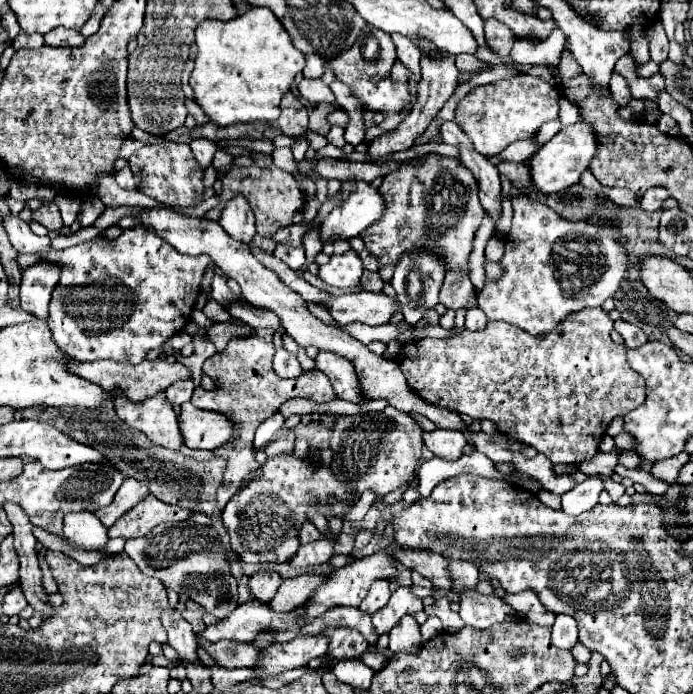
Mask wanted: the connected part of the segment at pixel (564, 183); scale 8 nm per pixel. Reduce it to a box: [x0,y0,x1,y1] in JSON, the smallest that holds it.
[529,120,597,196]

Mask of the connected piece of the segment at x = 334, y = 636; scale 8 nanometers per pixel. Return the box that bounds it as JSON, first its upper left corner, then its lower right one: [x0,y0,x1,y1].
[321,626,369,662]

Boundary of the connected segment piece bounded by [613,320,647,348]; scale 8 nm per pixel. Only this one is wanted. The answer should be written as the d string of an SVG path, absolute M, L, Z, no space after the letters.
M615 320L613 328L623 336L627 348L637 348L637 346L641 346L643 342L647 342L647 334L645 334L639 326L631 326L629 322Z

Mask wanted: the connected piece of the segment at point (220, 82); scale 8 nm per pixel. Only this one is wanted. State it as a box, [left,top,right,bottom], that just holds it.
[189,8,305,126]

